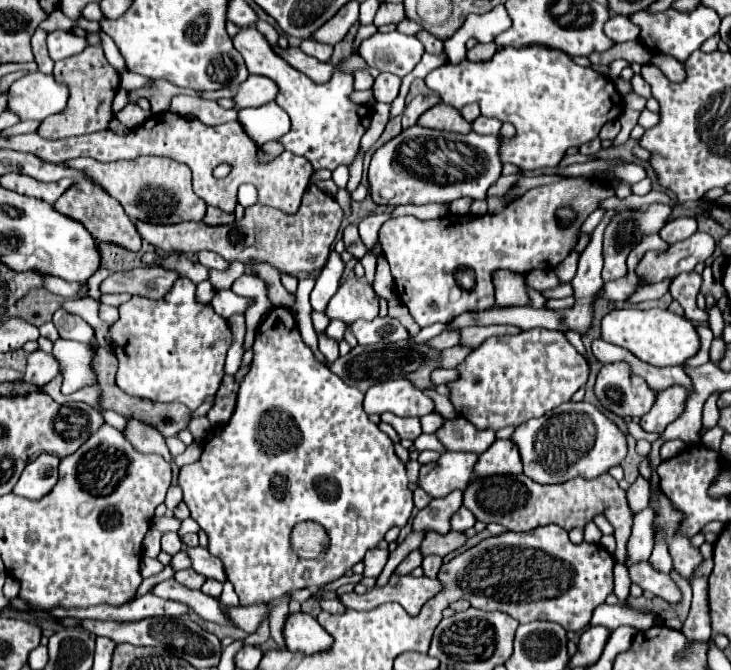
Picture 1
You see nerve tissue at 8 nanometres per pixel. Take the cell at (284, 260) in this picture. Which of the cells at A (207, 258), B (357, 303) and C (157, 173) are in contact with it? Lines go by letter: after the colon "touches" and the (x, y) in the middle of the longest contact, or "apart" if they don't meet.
A: touches (213, 252)
B: apart
C: touches (169, 223)

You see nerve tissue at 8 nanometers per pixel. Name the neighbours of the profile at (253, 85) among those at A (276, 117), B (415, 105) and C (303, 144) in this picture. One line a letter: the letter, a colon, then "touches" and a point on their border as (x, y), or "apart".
A: touches (256, 107)
B: apart
C: touches (270, 79)

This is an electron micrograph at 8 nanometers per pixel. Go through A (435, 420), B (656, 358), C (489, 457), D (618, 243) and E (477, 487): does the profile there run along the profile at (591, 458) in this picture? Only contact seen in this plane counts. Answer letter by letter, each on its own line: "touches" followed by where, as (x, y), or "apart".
A: apart
B: apart
C: touches (518, 454)
D: apart
E: touches (562, 482)

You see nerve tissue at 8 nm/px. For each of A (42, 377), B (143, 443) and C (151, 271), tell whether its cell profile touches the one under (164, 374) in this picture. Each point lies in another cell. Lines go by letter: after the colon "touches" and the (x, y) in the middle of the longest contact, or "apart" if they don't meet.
A: apart
B: apart
C: touches (159, 297)

